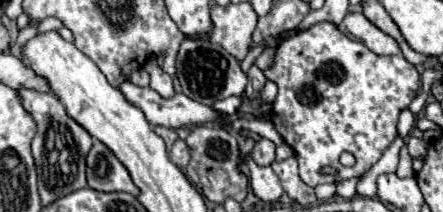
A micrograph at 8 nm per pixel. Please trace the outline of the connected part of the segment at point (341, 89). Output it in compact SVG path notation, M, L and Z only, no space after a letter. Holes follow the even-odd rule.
M319 22L283 40L277 46L275 64L265 70L265 76L279 86L271 110L271 122L275 124L283 140L295 150L295 156L299 160L299 176L309 186L317 186L323 182L335 184L345 178L363 176L397 138L399 112L411 104L419 88L419 72L403 56L379 56L371 52L363 42L347 38L331 22ZM345 150L355 156L355 164L351 168L339 162L339 156ZM323 166L333 166L339 174L323 174Z

